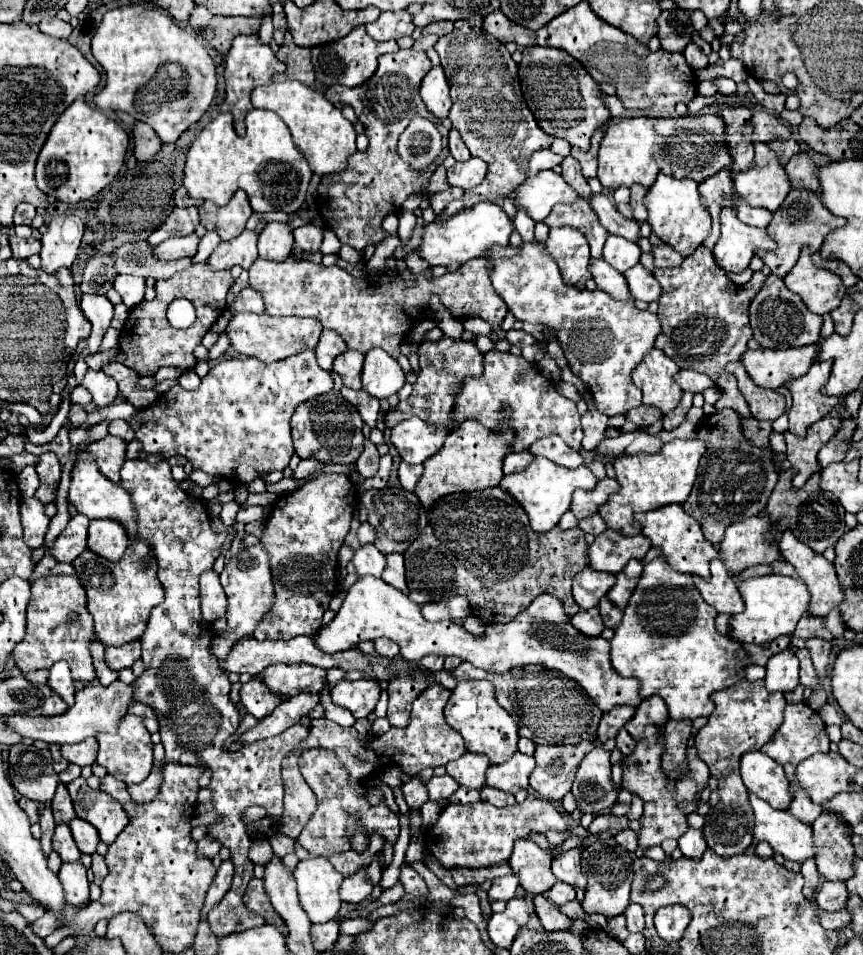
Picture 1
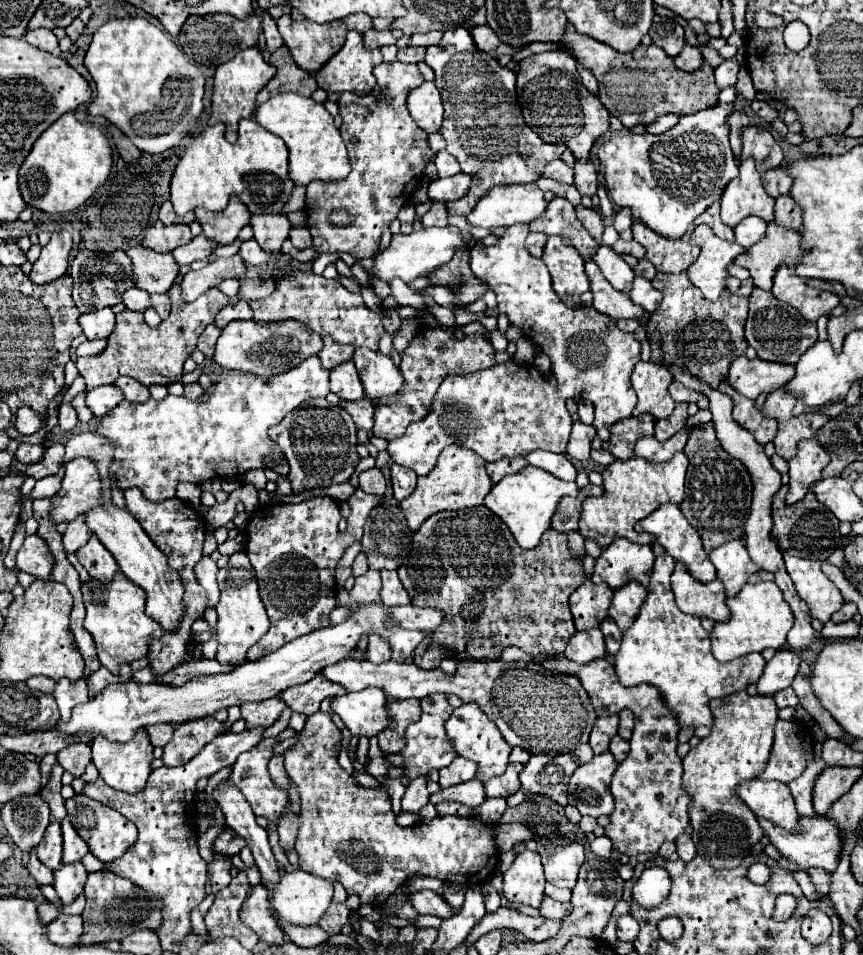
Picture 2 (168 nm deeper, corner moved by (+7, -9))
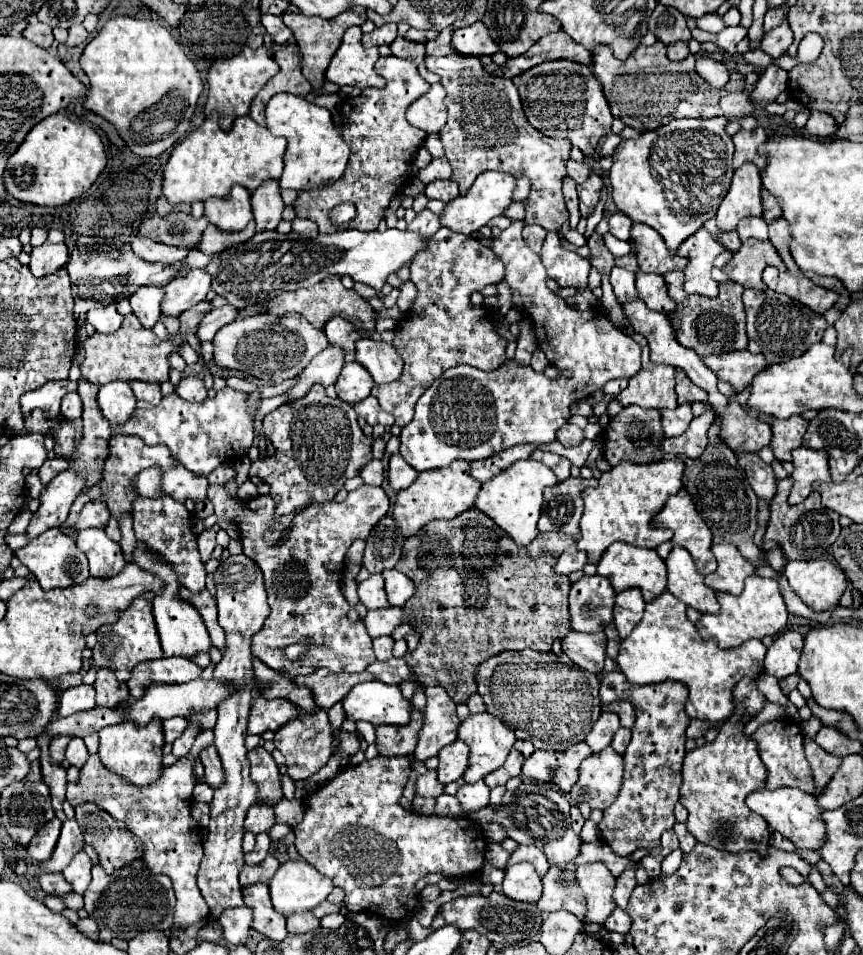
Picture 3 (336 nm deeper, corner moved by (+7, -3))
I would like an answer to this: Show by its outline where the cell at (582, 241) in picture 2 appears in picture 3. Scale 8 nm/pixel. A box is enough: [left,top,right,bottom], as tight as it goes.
[425,27,571,231]

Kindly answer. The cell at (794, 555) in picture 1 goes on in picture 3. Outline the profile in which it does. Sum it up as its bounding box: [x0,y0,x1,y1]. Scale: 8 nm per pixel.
[785,561,847,611]

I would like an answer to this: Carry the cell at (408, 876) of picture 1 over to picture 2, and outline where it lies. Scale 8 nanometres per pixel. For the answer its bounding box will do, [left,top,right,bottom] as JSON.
[409,889,451,917]

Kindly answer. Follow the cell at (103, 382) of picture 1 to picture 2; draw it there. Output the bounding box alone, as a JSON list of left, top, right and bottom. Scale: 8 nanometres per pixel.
[87,385,123,417]

